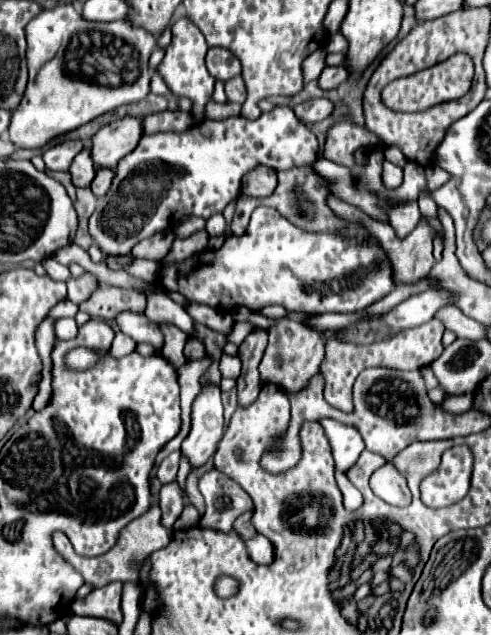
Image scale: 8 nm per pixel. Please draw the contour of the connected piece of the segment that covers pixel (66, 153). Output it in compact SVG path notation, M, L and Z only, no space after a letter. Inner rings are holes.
M64 140L52 148L48 148L42 158L46 162L48 170L62 170L66 172L74 160L74 156L84 150L84 142L82 140Z

